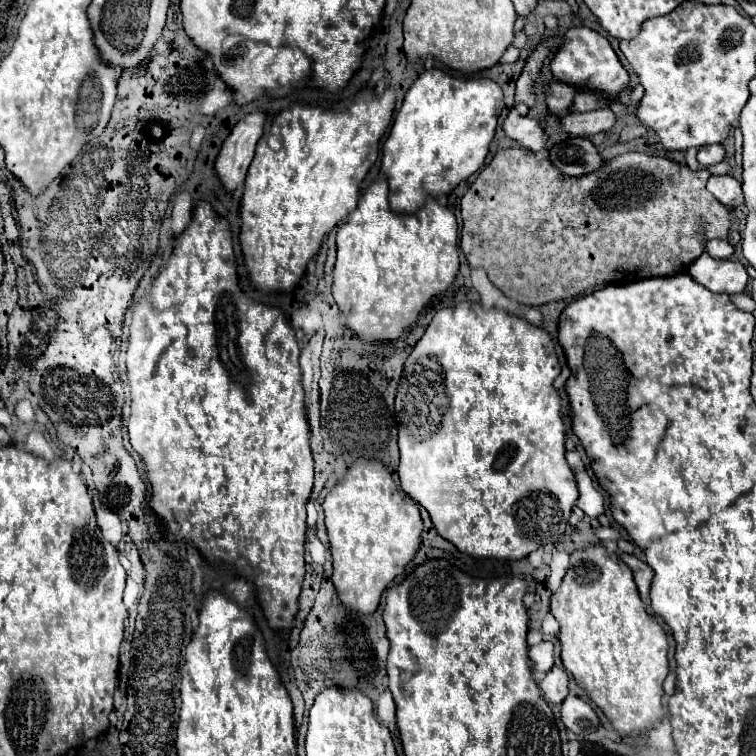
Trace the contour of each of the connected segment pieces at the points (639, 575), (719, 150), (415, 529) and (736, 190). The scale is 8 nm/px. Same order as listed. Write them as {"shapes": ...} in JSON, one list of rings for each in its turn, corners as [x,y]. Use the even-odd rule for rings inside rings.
{"shapes":[[[[620,554],[620,558],[622,558],[622,560],[630,566],[630,570],[634,572],[634,580],[636,580],[638,592],[640,592],[640,596],[642,596],[642,602],[644,602],[646,608],[650,608],[650,596],[648,596],[648,592],[650,592],[650,582],[652,582],[652,576],[654,576],[652,568],[650,568],[646,562],[638,560],[634,554]]],[[[712,144],[712,146],[702,146],[698,150],[698,162],[702,168],[714,166],[724,160],[724,146],[722,144]]],[[[358,458],[328,492],[322,506],[334,564],[332,582],[338,596],[348,608],[370,614],[376,610],[386,586],[402,574],[420,546],[422,520],[418,504],[404,500],[380,460]]],[[[710,176],[706,188],[708,188],[708,192],[714,194],[714,198],[720,204],[724,204],[728,208],[738,208],[740,204],[744,204],[740,182],[732,176]]]]}

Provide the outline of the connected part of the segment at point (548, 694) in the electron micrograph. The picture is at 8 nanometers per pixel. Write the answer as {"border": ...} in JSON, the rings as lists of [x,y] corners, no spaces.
{"border":[[[554,668],[546,674],[546,678],[540,682],[540,690],[544,698],[552,704],[562,704],[568,696],[568,674],[560,668]]]}

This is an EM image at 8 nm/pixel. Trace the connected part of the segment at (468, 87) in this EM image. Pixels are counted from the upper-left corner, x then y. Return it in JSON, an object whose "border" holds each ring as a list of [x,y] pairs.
{"border":[[[442,68],[422,72],[406,92],[382,148],[382,170],[388,176],[392,210],[418,210],[426,196],[448,194],[480,170],[502,106],[502,88],[490,78],[460,78]]]}

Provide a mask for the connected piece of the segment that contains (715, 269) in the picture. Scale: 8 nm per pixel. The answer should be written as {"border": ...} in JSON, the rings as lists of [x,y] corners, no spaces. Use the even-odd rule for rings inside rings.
{"border":[[[704,252],[690,268],[688,274],[702,286],[712,292],[736,294],[744,292],[748,284],[746,268],[739,261],[714,259],[708,252]],[[728,264],[728,270],[726,270]]]}

